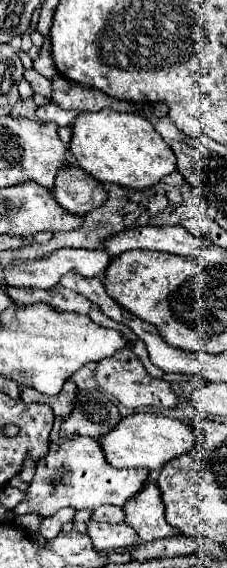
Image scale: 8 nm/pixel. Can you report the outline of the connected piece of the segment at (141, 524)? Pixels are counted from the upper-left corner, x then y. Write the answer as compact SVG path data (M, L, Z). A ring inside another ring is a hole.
M149 478L149 482L139 490L139 494L129 498L123 510L125 522L139 534L143 542L179 534L179 530L173 530L173 526L165 522L165 506L161 502L161 492L157 490L157 480L153 478Z

